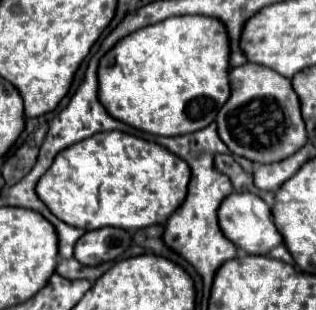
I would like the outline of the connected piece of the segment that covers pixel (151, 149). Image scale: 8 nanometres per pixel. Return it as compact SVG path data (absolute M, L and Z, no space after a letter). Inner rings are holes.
M123 131L95 133L63 149L39 179L41 201L67 225L93 231L101 227L141 229L165 223L185 201L189 165L163 145Z

